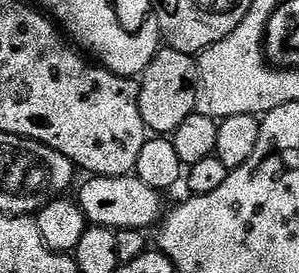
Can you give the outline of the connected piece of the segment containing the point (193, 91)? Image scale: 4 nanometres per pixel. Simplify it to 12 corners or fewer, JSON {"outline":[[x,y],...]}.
{"outline":[[162,47],[139,77],[139,114],[171,134],[197,111],[194,57]]}

